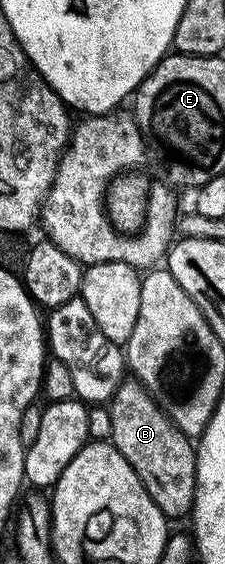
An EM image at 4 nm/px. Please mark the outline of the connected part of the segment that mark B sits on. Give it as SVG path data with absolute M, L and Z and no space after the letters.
M133 379L123 380L108 402L111 415L109 440L128 459L132 471L144 483L144 491L160 507L166 518L182 517L194 507L196 491L196 445L191 438L179 431L169 415L150 398L150 392Z

